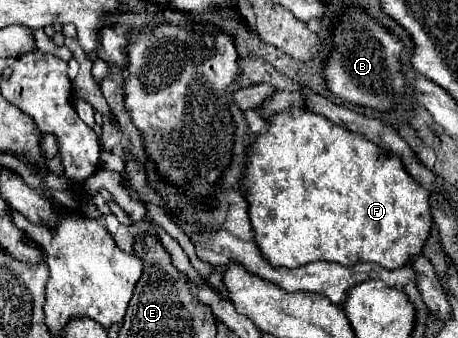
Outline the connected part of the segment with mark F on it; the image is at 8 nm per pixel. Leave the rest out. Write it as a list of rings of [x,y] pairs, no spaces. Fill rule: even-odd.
[[[293,109],[293,111],[281,111],[277,115],[273,115],[269,119],[271,127],[269,133],[259,135],[253,143],[253,155],[249,157],[247,163],[247,177],[243,179],[243,185],[247,189],[247,203],[249,203],[249,219],[255,231],[255,241],[261,249],[261,253],[265,255],[265,259],[273,265],[273,267],[303,267],[307,263],[313,261],[333,261],[345,267],[353,267],[359,261],[369,261],[369,263],[377,263],[385,269],[399,269],[403,265],[407,265],[413,257],[421,255],[421,249],[431,233],[433,227],[433,217],[431,217],[431,205],[429,205],[429,191],[425,187],[421,187],[403,167],[401,157],[391,155],[387,151],[383,151],[379,145],[375,145],[373,141],[365,139],[363,135],[357,133],[349,133],[347,129],[341,129],[339,125],[335,125],[333,121],[329,121],[323,115],[317,115],[313,111],[305,111],[305,109]]]

